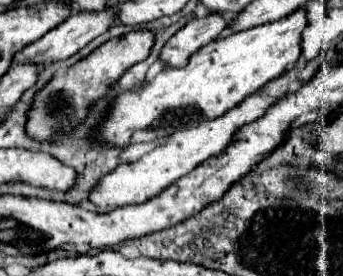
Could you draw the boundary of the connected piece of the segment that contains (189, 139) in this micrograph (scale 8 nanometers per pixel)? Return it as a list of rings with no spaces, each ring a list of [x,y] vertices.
[[[318,56],[312,62],[308,62],[304,70],[288,72],[288,74],[276,78],[260,94],[252,94],[250,98],[246,98],[246,102],[242,102],[236,110],[228,110],[222,118],[216,118],[216,120],[210,120],[210,122],[202,122],[202,126],[196,126],[194,130],[174,132],[168,138],[166,144],[162,144],[162,146],[154,148],[152,152],[144,154],[144,158],[140,158],[136,162],[130,162],[130,164],[120,164],[114,172],[104,176],[100,180],[100,184],[90,192],[90,202],[96,204],[100,212],[104,212],[106,208],[120,208],[120,206],[142,204],[142,202],[150,200],[152,196],[160,194],[166,186],[170,186],[178,178],[182,178],[188,172],[192,172],[200,162],[212,158],[214,154],[218,154],[218,150],[224,150],[230,144],[234,132],[240,126],[260,118],[274,102],[278,102],[282,96],[286,96],[290,92],[290,84],[292,82],[308,82],[310,78],[314,78],[322,64],[324,64],[324,58]]]

